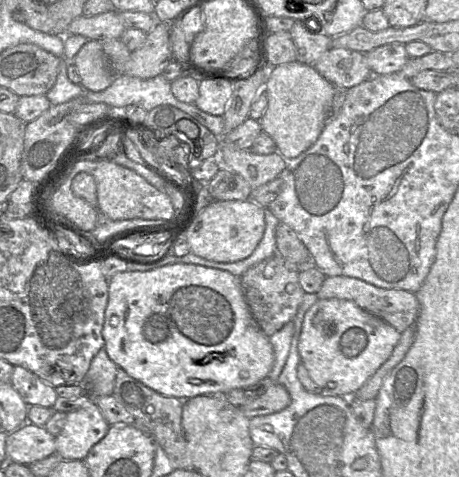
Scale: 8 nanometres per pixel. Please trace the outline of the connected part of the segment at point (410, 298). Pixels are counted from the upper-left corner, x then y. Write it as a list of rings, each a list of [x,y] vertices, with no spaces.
[[[326,277],[316,295],[319,300],[337,298],[353,301],[360,308],[382,319],[400,333],[403,333],[409,327],[414,327],[419,313],[419,303],[416,294],[402,289],[376,287],[361,279],[353,277]]]

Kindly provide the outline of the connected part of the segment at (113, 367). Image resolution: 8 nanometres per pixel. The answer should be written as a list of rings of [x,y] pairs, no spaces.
[[[104,348],[91,361],[84,381],[85,392],[91,398],[113,394],[118,366],[109,358]]]

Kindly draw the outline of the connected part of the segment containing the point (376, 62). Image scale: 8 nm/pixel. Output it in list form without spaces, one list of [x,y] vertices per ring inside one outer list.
[[[391,43],[364,53],[366,63],[374,75],[395,74],[400,71],[409,56],[405,44]]]

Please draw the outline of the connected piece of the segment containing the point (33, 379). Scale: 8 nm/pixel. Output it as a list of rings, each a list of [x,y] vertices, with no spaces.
[[[22,366],[13,368],[10,382],[29,406],[52,408],[58,397],[53,386]]]

